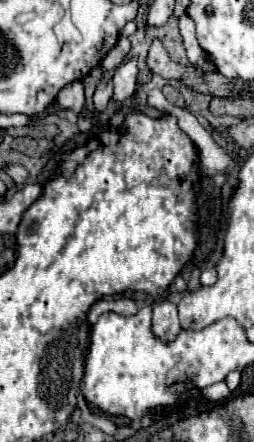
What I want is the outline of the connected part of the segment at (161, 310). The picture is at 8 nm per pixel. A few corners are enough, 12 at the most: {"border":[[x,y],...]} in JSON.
{"border":[[172,301],[154,305],[152,327],[160,339],[174,339],[181,325]]}

